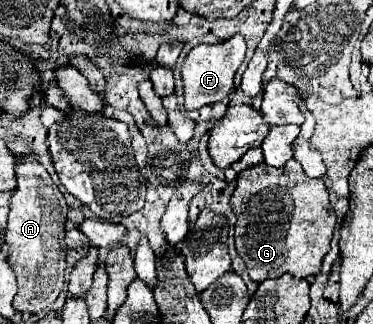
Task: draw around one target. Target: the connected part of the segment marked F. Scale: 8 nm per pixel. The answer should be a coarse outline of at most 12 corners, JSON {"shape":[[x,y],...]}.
{"shape":[[241,35],[183,61],[187,111],[223,101],[245,59]]}

